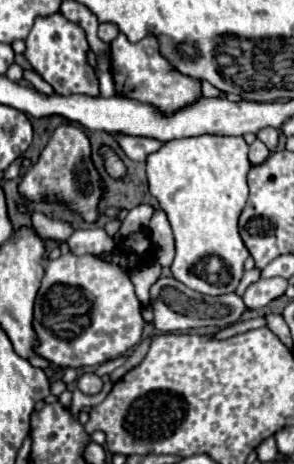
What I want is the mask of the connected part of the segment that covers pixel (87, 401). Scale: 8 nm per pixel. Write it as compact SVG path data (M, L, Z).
M107 381L104 384L105 386L101 392L93 396L85 395L79 389L75 389L72 395L71 414L77 416L84 407L94 407L103 402L113 387L111 381Z

